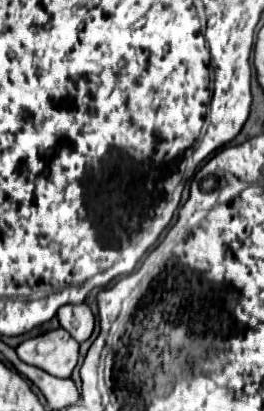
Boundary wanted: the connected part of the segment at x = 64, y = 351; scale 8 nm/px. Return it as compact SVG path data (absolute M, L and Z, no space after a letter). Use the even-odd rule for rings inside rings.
M57 328L19 344L17 356L23 362L37 366L53 376L69 378L79 358L79 344L75 338L71 338L69 332Z

